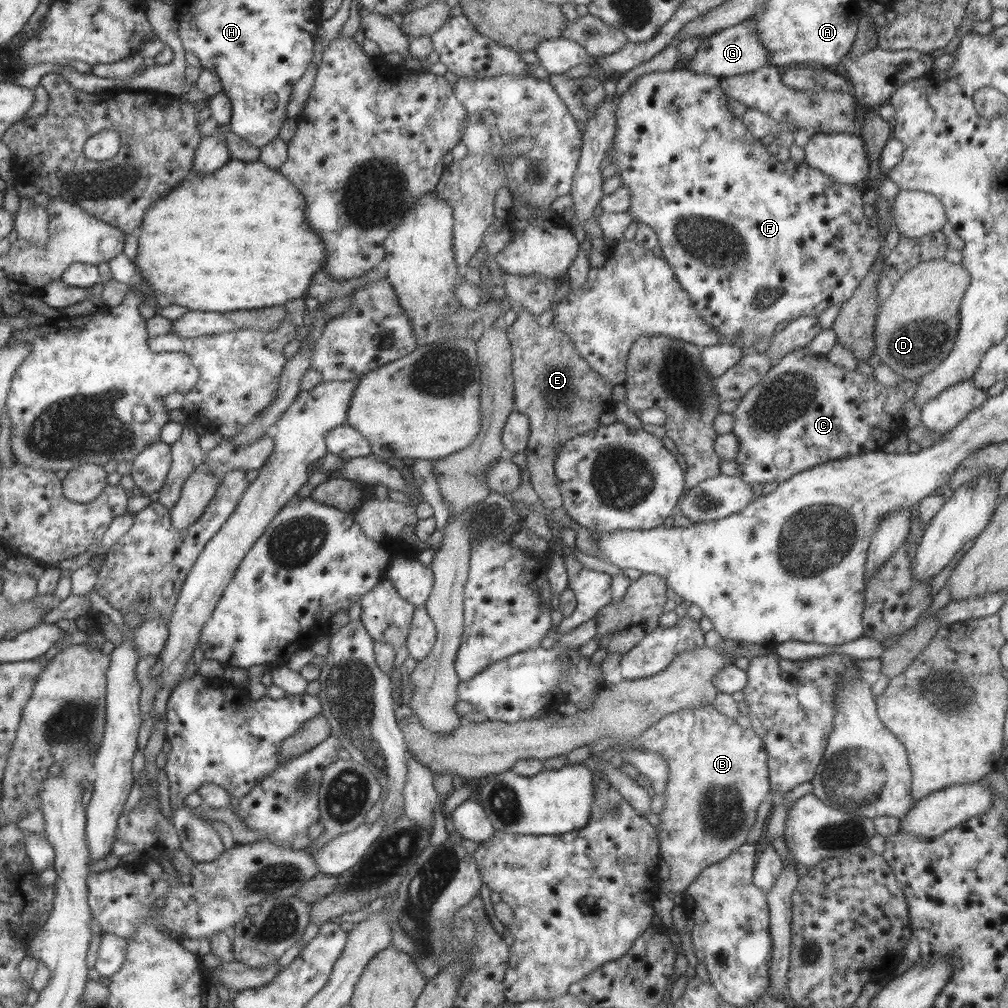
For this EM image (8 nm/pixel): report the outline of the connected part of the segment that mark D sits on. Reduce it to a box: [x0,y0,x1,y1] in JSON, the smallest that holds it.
[873,258,969,381]

